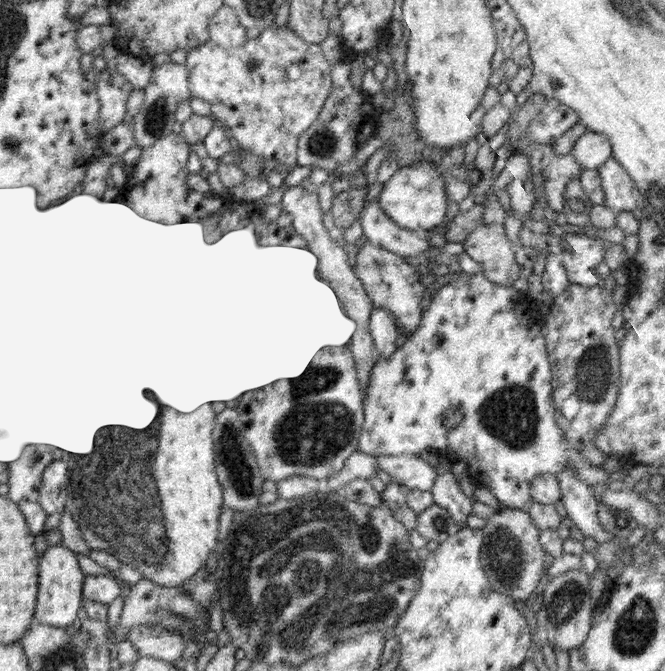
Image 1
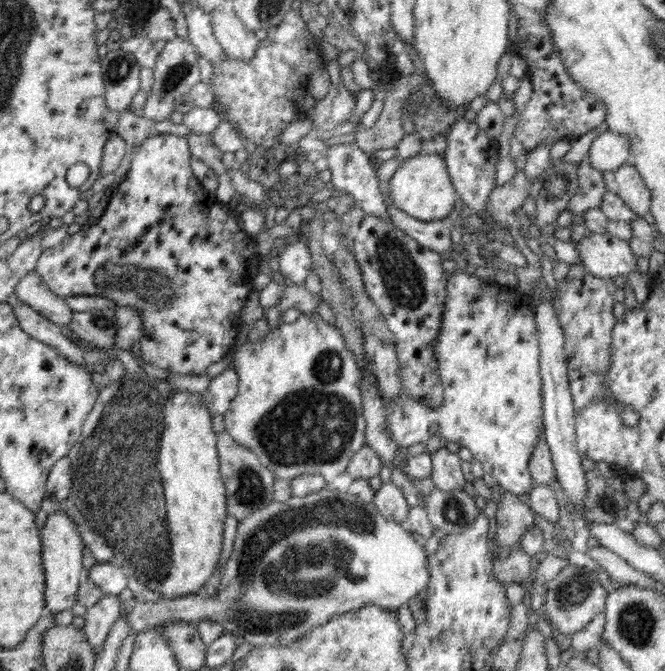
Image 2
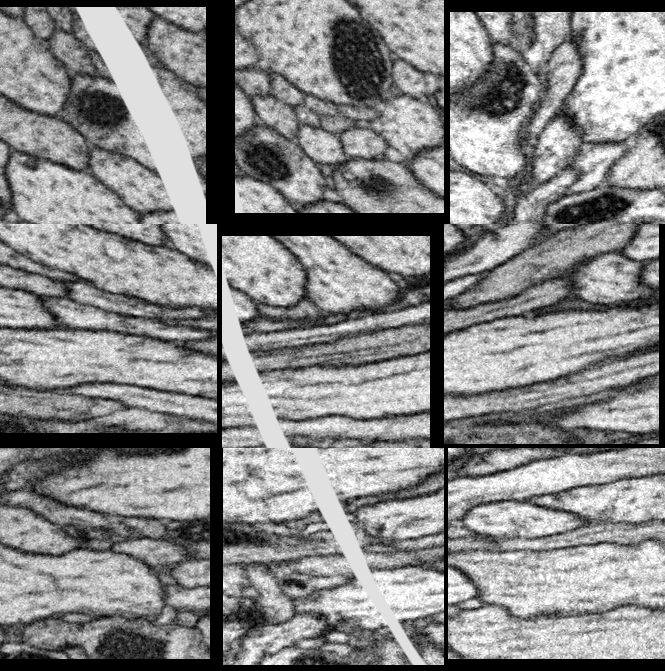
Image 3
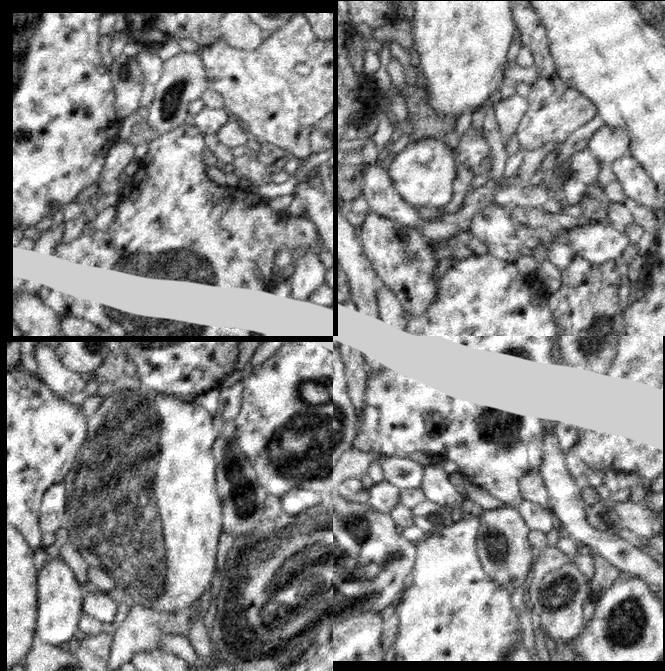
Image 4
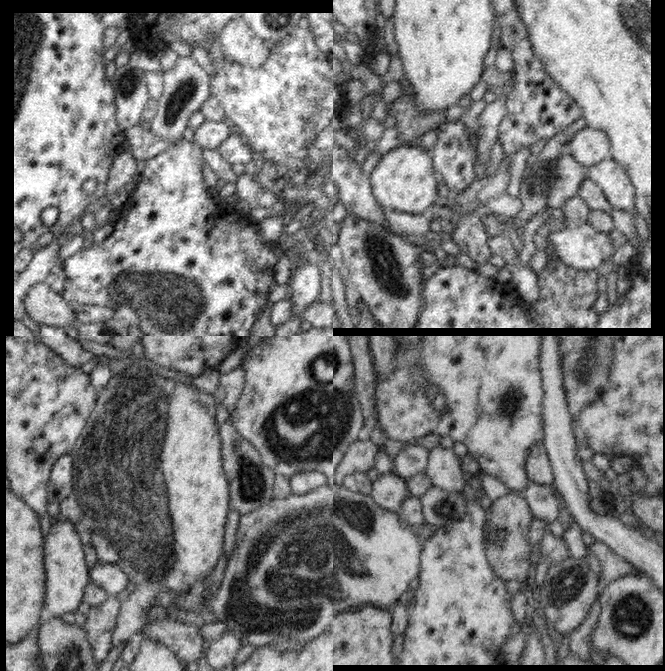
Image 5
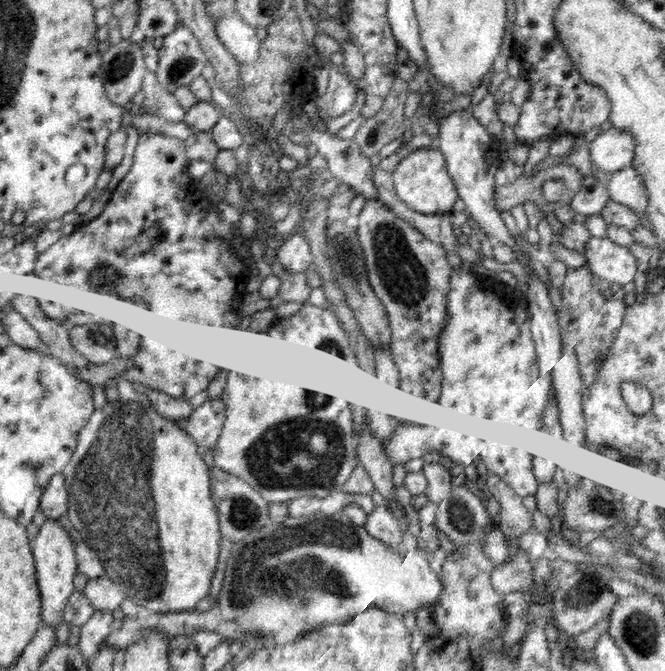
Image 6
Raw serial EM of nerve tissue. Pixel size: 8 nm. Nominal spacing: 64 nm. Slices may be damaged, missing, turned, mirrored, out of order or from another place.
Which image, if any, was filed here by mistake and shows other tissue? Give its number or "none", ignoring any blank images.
3

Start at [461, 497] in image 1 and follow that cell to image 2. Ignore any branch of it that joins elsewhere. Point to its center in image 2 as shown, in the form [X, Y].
[447, 474]

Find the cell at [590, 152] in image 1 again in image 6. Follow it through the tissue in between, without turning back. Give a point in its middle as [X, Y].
[612, 151]

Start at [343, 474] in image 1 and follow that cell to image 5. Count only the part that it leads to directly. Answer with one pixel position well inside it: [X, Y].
[361, 458]

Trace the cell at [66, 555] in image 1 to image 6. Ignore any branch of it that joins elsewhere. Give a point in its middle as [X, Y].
[56, 557]

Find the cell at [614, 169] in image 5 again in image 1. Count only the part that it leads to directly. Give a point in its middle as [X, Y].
[621, 193]

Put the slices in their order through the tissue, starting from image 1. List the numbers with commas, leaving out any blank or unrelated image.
1, 4, 5, 2, 6

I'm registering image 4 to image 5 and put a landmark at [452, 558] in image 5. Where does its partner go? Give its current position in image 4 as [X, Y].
[450, 560]

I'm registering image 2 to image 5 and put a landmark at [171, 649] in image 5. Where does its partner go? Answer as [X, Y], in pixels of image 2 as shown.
[166, 650]

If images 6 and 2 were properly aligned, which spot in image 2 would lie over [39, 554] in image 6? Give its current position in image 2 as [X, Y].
[48, 536]

